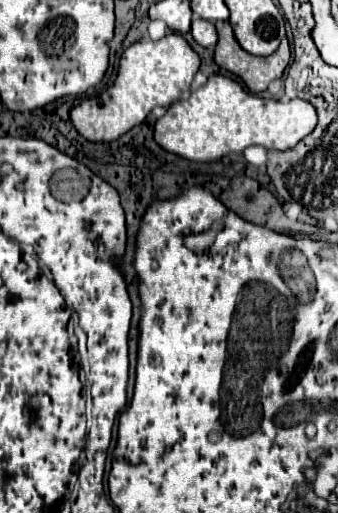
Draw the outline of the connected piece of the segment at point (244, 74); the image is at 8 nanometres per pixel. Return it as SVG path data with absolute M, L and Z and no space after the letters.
M217 21L217 33L219 33L219 41L217 41L217 47L215 47L215 63L223 69L227 69L229 73L237 75L239 79L243 79L243 83L249 87L251 93L263 93L271 81L275 79L281 79L285 67L289 65L289 59L291 59L291 51L289 51L289 43L287 39L281 41L281 47L269 55L269 57L255 57L255 55L249 55L245 49L241 49L241 45L237 43L235 35L233 35L233 29L231 29L231 23L229 21Z

